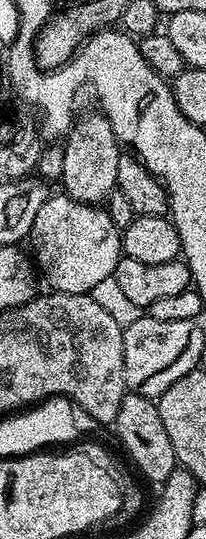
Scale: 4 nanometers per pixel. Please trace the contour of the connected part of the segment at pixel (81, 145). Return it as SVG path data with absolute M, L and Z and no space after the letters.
M103 111L84 112L75 117L66 142L63 141L64 161L62 162L63 191L78 203L103 205L111 192L116 190L118 178L118 158L122 155L122 145L116 139L116 131Z

